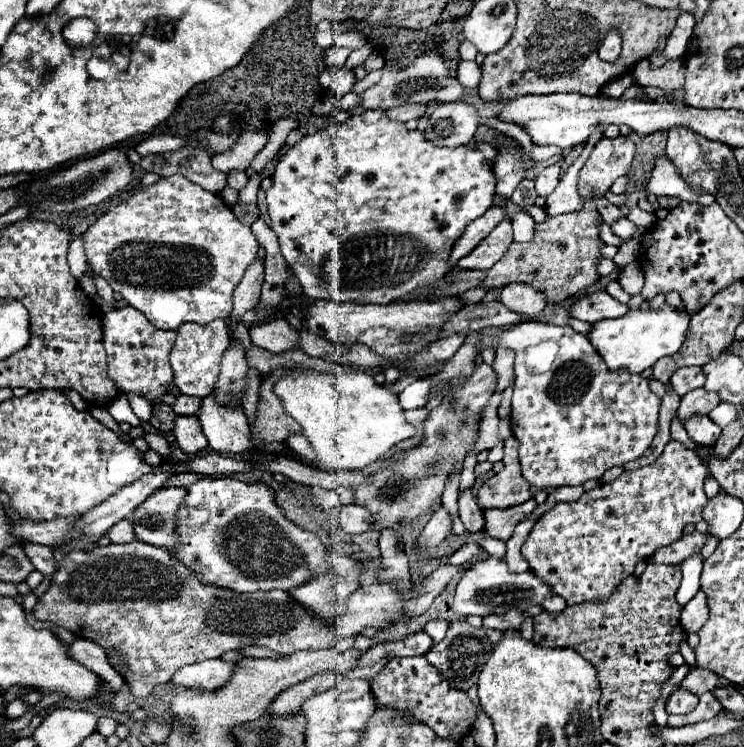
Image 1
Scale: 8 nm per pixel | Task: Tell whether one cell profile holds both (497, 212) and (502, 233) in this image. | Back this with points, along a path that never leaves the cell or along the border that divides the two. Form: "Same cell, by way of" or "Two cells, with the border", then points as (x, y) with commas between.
Two cells, with the border (457, 264), (462, 257), (469, 255), (474, 250), (474, 247), (477, 247), (498, 223), (504, 222), (504, 219), (507, 217)

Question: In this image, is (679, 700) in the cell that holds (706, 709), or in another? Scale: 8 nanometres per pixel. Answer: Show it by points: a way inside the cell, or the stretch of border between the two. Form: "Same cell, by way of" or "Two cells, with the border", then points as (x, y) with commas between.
Two cells, with the border (669, 714), (686, 715), (690, 713), (690, 711), (693, 711), (694, 707), (696, 707), (696, 705), (698, 704), (699, 696)

